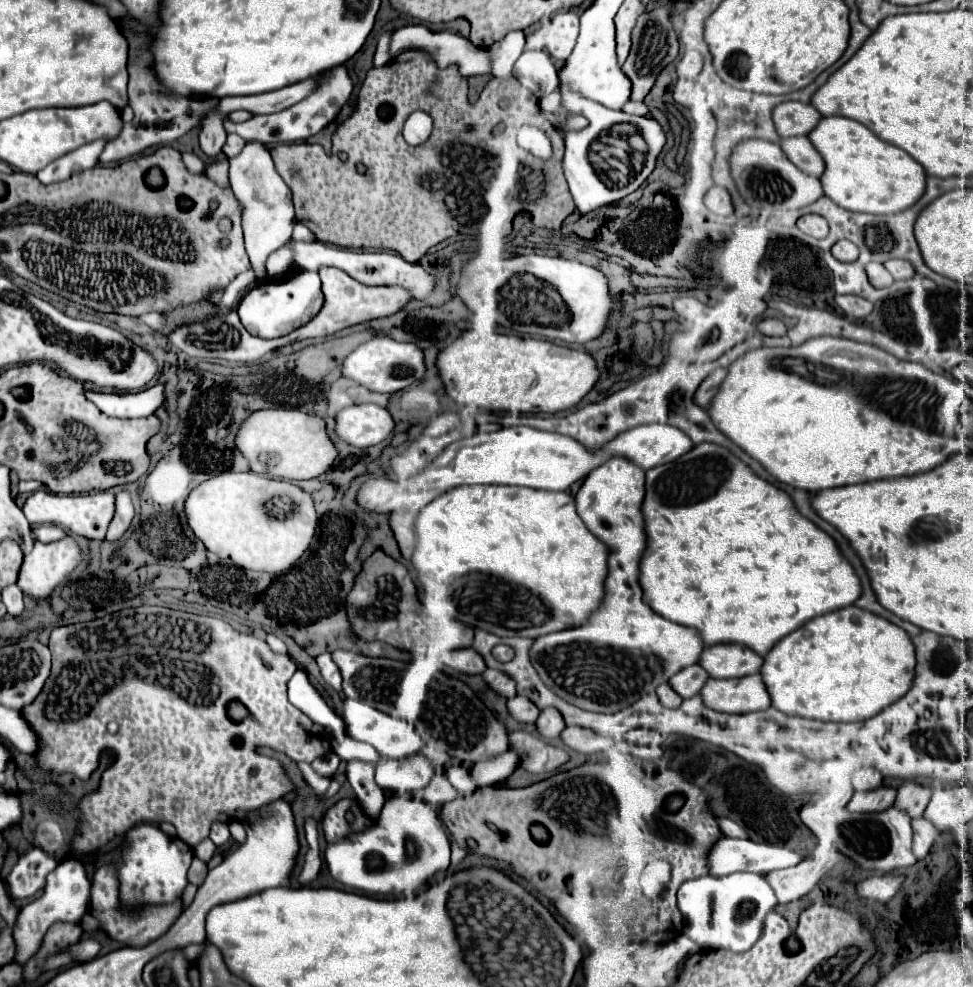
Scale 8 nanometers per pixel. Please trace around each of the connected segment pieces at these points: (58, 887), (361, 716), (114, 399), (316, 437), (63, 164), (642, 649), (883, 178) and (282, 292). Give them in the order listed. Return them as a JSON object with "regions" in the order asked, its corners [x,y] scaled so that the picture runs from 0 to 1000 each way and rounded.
{"regions":[[[[66,871],[62,873],[49,888],[43,906],[31,914],[29,918],[21,920],[21,926],[12,938],[12,948],[16,956],[14,975],[27,977],[35,967],[41,965],[43,952],[55,934],[81,934],[90,922],[92,916],[94,893],[90,892],[86,877],[80,871]]],[[[354,709],[351,711],[351,732],[356,736],[356,744],[362,748],[362,750],[368,750],[368,752],[376,752],[380,756],[386,758],[386,762],[393,766],[393,768],[417,768],[417,766],[423,766],[432,760],[432,756],[436,756],[436,752],[430,748],[430,744],[425,744],[423,736],[409,729],[409,727],[401,727],[399,723],[393,723],[388,719],[384,719],[382,715],[376,715],[372,711],[366,711],[366,709]]],[[[160,389],[142,399],[103,399],[103,397],[88,397],[88,401],[111,421],[119,424],[150,424],[158,419],[166,407],[169,389]]],[[[263,415],[245,434],[240,454],[257,468],[257,476],[284,486],[319,486],[335,478],[345,454],[335,440],[333,426],[306,415]]],[[[97,142],[92,146],[86,146],[82,148],[80,152],[51,164],[47,170],[43,170],[37,180],[43,184],[43,186],[55,186],[55,184],[66,184],[70,182],[72,178],[84,174],[84,172],[90,172],[90,170],[97,170],[101,166],[101,160],[105,156],[105,150],[109,148],[111,142]]],[[[629,462],[619,472],[608,476],[592,501],[592,517],[602,535],[623,551],[625,555],[625,584],[621,588],[621,604],[615,614],[596,636],[586,636],[561,644],[553,644],[545,657],[545,671],[553,681],[555,689],[578,709],[606,721],[637,721],[650,715],[656,707],[674,699],[689,685],[705,675],[717,671],[724,652],[713,636],[697,634],[674,620],[670,620],[660,610],[660,598],[656,594],[656,571],[662,557],[662,525],[658,521],[658,511],[662,505],[662,476],[652,468]]],[[[867,118],[845,120],[830,140],[849,166],[843,180],[847,199],[867,213],[919,217],[937,209],[952,188],[952,174],[937,158],[917,146],[911,146],[880,122],[872,122]]],[[[306,274],[304,278],[298,278],[292,284],[271,286],[261,290],[249,302],[247,324],[251,332],[265,342],[286,342],[314,328],[319,322],[323,322],[323,318],[327,318],[329,312],[331,312],[331,294],[329,294],[327,276]]]]}

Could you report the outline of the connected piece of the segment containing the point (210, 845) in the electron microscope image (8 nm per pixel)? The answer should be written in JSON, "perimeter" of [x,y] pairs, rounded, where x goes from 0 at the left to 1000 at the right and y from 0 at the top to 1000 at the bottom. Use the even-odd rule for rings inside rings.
{"perimeter":[[[216,849],[208,851],[208,853],[199,859],[199,867],[206,869],[206,871],[210,871],[210,873],[214,873],[214,871],[220,867],[220,863],[222,863],[222,857],[220,857],[220,853],[218,853]]]}

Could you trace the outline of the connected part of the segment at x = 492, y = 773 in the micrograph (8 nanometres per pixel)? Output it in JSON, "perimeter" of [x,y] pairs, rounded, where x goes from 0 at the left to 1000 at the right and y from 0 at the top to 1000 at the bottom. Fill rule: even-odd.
{"perimeter":[[[518,762],[516,766],[504,770],[504,772],[493,772],[489,774],[489,792],[497,792],[493,796],[506,796],[510,792],[516,792],[520,790],[528,780],[530,780],[530,774],[532,774],[532,764],[528,762]]]}

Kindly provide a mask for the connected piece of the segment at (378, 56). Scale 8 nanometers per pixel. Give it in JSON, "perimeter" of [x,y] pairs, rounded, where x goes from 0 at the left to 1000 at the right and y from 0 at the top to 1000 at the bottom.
{"perimeter":[[[401,32],[391,36],[388,49],[386,49],[386,55],[384,55],[384,67],[395,67],[401,61],[401,57],[399,57],[399,41],[401,41]]]}

